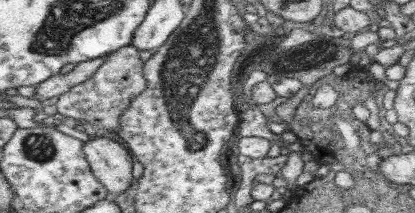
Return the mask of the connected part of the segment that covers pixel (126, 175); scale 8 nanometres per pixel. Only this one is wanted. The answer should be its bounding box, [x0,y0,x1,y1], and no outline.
[83,137,135,195]

